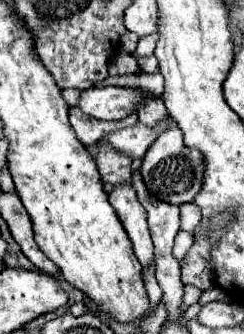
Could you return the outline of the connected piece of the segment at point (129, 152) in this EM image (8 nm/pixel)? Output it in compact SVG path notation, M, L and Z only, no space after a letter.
M164 118L156 128L146 128L142 124L134 124L130 128L110 132L102 140L110 142L116 150L120 150L122 154L126 154L130 158L142 158L146 154L148 146L156 140L156 136L160 132L164 132L168 126L176 126L176 122L170 120L170 118Z

